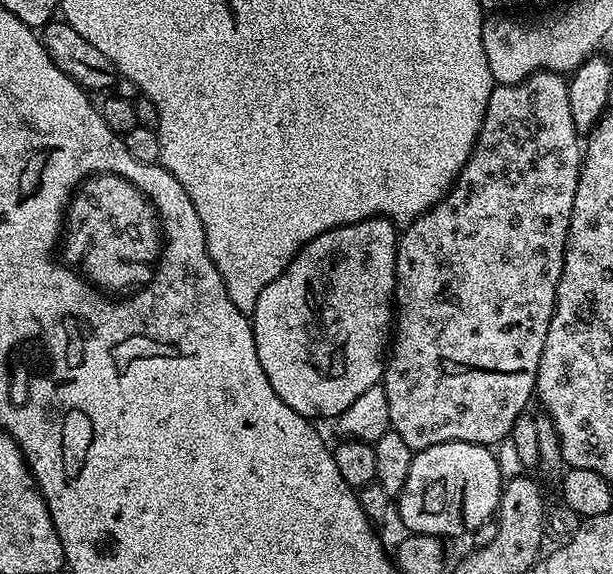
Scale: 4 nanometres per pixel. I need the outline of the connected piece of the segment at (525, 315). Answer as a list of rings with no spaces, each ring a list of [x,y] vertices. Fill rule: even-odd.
[[[540,70],[538,73],[531,74],[524,82],[518,82],[512,86],[496,85],[495,91],[489,96],[489,104],[485,108],[483,123],[479,129],[479,135],[475,141],[475,147],[471,153],[471,159],[463,166],[463,170],[455,178],[455,185],[444,194],[442,200],[435,206],[431,206],[419,218],[415,218],[408,226],[398,235],[397,245],[395,248],[395,300],[393,303],[393,345],[389,350],[389,357],[386,359],[383,368],[382,388],[385,396],[389,400],[389,420],[391,429],[409,444],[413,452],[427,452],[432,448],[437,448],[446,442],[468,442],[488,448],[504,441],[510,435],[513,424],[518,418],[524,417],[527,401],[532,401],[535,394],[535,381],[537,372],[541,364],[541,352],[545,348],[545,336],[549,332],[551,317],[555,311],[555,289],[561,280],[563,271],[563,257],[567,247],[567,233],[569,232],[569,220],[571,219],[571,209],[573,208],[573,196],[577,192],[577,180],[579,179],[579,168],[581,165],[581,136],[573,124],[573,116],[569,113],[569,96],[567,95],[568,79],[561,74],[553,74],[550,70]]]

